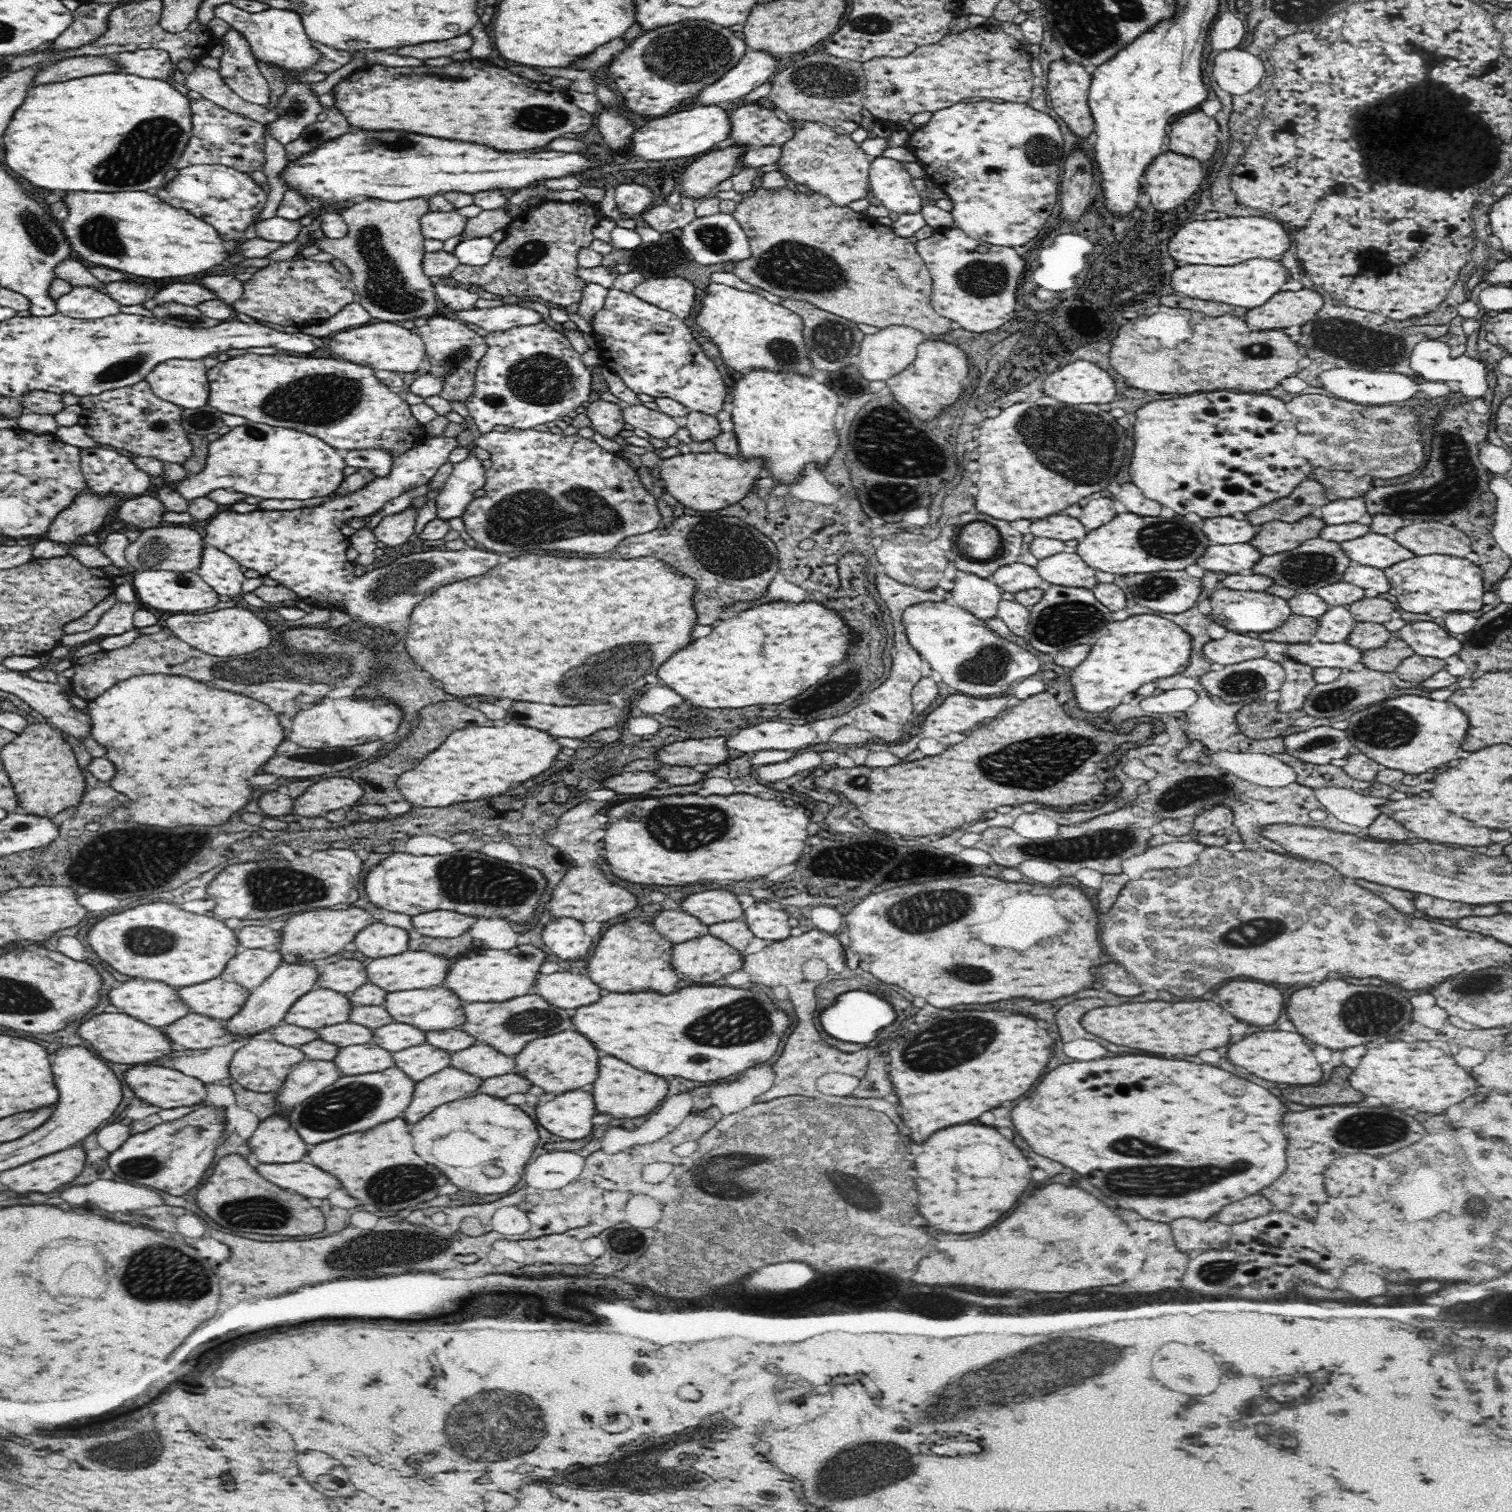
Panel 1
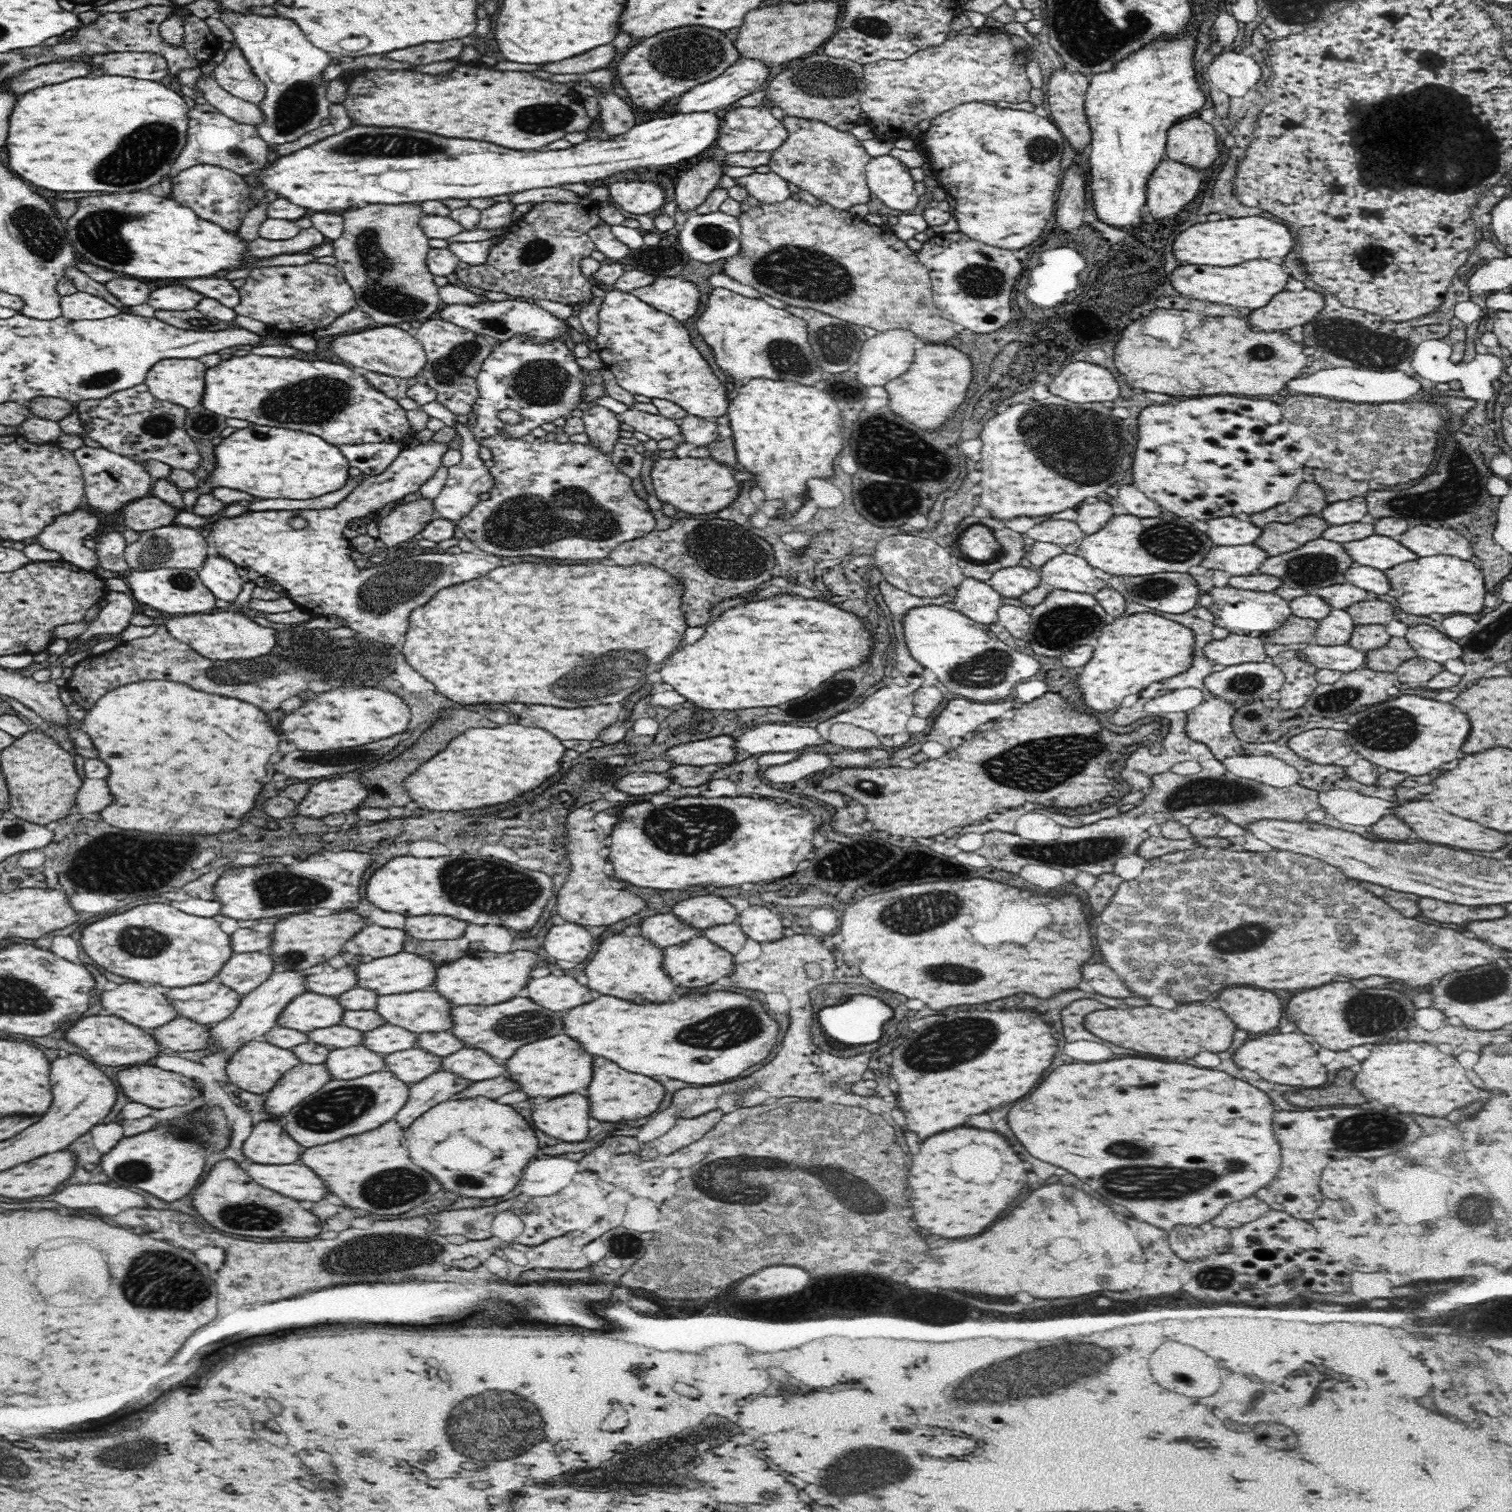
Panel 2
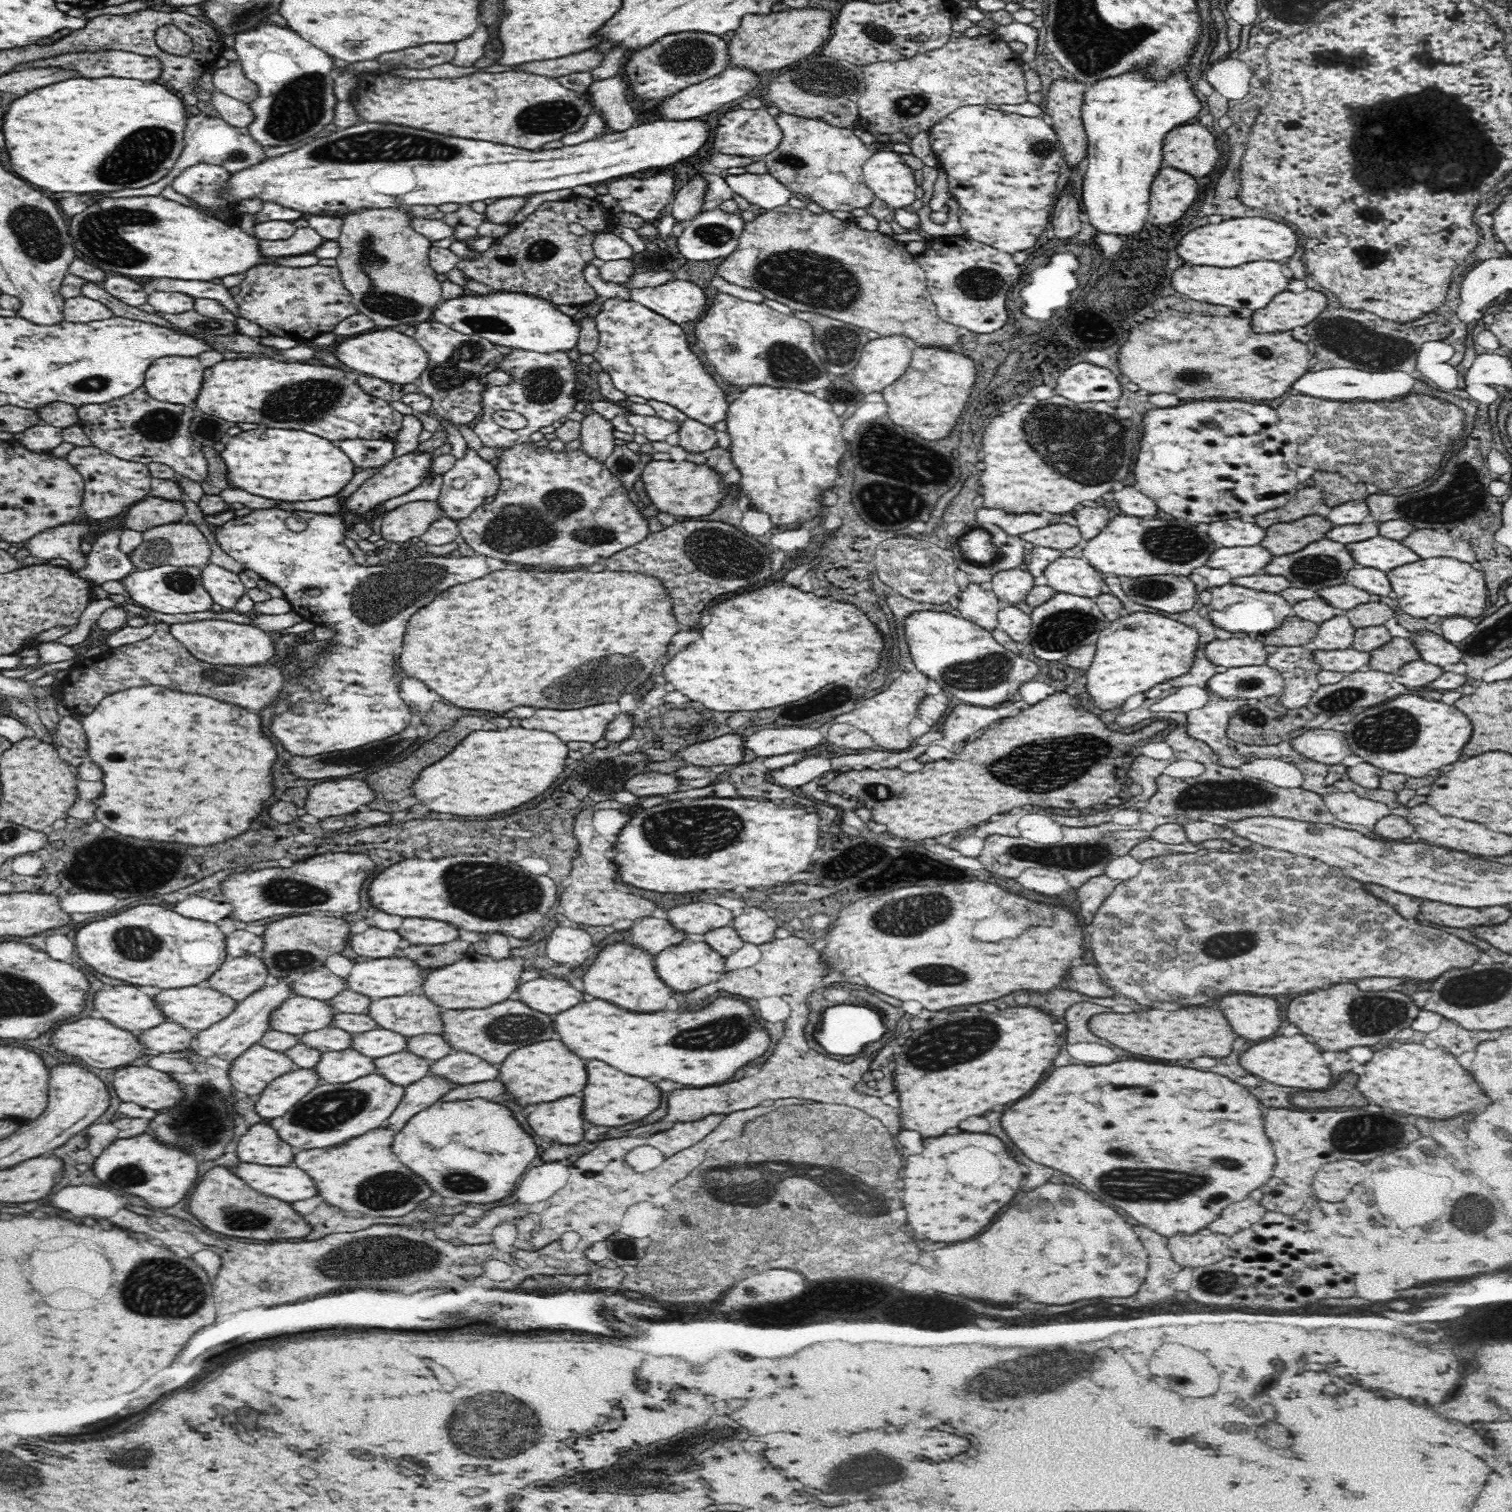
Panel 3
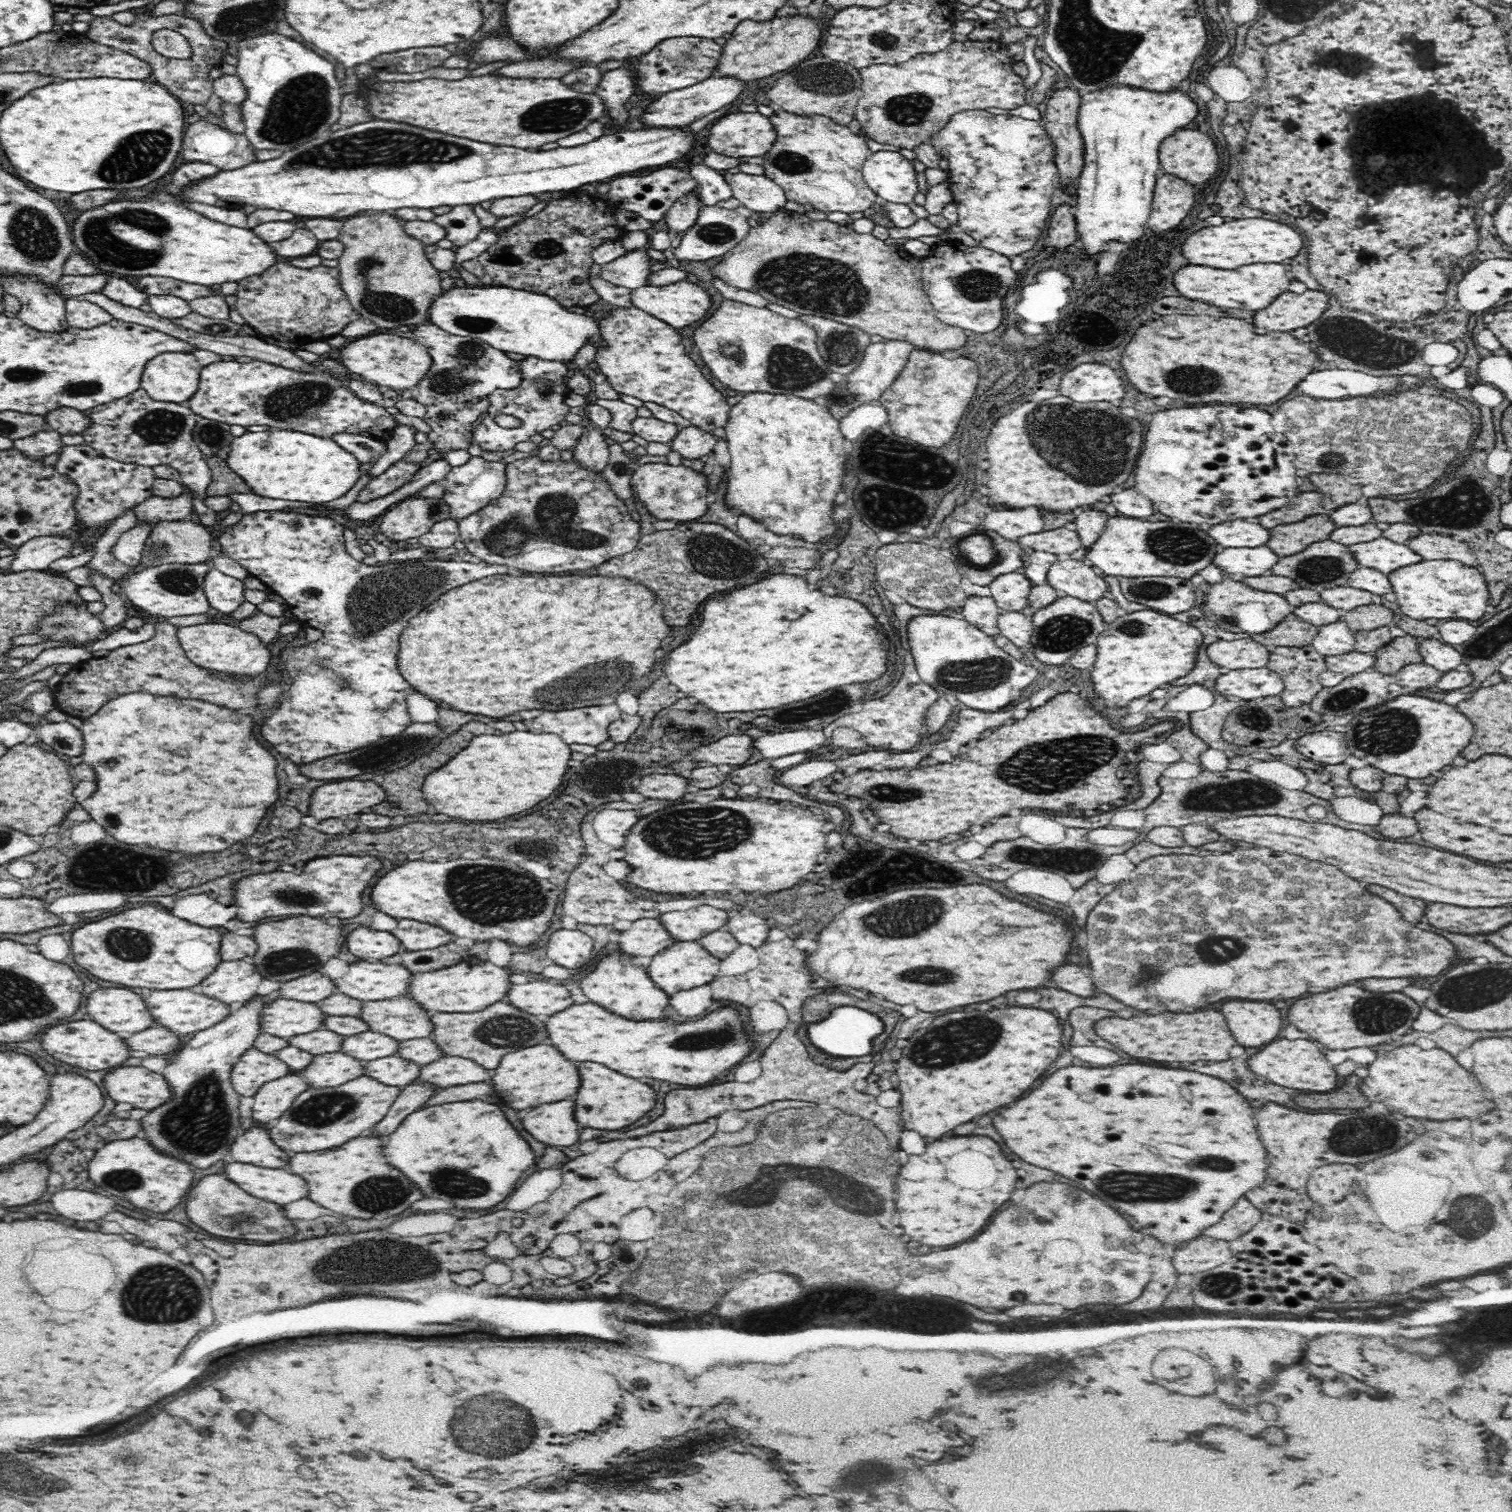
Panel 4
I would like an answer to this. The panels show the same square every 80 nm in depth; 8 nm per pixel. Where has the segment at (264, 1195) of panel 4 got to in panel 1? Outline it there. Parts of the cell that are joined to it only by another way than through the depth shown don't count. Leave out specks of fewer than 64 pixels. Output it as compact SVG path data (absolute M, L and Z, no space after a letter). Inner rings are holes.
M304 1162L294 1164L264 1164L259 1163L259 1172L268 1176L267 1180L276 1182L280 1188L292 1188L294 1192L304 1192L309 1198L328 1198L334 1190L341 1188L339 1178L322 1172L320 1168Z

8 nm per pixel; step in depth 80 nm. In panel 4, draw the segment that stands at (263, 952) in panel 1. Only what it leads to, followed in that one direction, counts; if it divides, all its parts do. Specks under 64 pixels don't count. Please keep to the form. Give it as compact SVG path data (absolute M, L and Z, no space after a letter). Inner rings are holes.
M250 959L222 961L212 976L194 989L230 1006L246 1003L256 994L256 988L263 980L255 966Z

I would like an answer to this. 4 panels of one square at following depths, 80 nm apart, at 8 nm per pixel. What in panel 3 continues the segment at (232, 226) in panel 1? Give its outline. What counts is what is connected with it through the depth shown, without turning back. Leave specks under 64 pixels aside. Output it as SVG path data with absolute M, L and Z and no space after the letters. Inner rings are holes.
M198 163L185 168L170 185L174 186L176 192L192 198L200 206L214 210L228 206L226 199L230 198L226 192L230 188L230 178L232 173L224 167Z

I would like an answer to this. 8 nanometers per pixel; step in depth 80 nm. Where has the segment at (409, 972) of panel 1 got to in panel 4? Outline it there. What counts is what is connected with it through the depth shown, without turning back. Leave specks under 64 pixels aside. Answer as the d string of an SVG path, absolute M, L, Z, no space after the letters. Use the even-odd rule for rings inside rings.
M359 961L350 964L349 970L348 974L334 980L335 992L362 1002L402 997L412 984L412 972L402 964Z

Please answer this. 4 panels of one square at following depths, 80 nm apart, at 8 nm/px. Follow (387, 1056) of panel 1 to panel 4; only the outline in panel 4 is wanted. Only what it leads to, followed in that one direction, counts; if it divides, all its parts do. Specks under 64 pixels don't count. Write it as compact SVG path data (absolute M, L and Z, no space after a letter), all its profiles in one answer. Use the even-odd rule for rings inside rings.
M336 1051L314 1055L312 1062L298 1073L308 1083L308 1089L318 1089L341 1086L364 1075L364 1071L366 1062Z

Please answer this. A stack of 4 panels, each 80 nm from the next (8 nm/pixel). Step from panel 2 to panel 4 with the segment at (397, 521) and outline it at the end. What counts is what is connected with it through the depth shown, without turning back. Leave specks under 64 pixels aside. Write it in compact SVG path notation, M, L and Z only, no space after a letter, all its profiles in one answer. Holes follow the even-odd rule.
M443 498L406 499L382 514L382 522L380 522L378 531L392 541L418 539L420 536L427 534L435 522L442 522L446 518L452 518L452 513L450 513L450 508Z

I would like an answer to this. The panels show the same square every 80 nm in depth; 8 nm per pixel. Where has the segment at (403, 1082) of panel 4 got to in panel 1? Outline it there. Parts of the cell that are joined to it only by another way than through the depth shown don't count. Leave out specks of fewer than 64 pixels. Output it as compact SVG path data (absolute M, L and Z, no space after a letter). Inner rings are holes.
M426 1042L395 1052L395 1066L402 1068L408 1076L414 1077L416 1083L432 1076L443 1068L451 1066L450 1049L436 1048Z

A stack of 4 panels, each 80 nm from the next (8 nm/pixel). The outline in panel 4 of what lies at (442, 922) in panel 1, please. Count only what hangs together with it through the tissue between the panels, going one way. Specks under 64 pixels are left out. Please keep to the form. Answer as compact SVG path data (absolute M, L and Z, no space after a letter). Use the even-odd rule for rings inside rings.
M401 919L398 928L394 929L393 935L399 940L402 949L405 950L428 950L434 949L455 939L447 930L420 924L416 920Z

